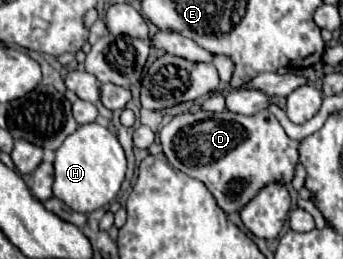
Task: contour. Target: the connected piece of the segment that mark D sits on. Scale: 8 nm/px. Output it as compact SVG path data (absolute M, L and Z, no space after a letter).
M261 110L255 116L241 116L233 112L199 112L199 114L179 114L175 116L167 126L163 126L161 134L161 144L163 144L163 154L175 166L177 170L201 180L215 196L217 204L227 212L239 212L265 184L269 182L279 182L279 184L289 184L295 172L295 166L299 162L299 142L291 140L285 130L281 128L279 120L269 112Z

